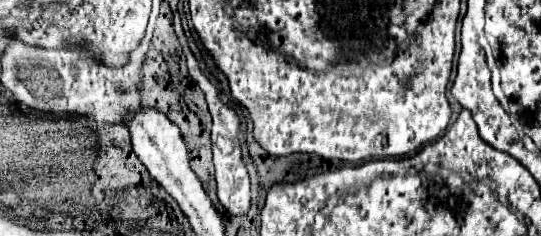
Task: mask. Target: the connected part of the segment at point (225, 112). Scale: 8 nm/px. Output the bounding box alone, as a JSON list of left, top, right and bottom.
[173,18,252,214]

